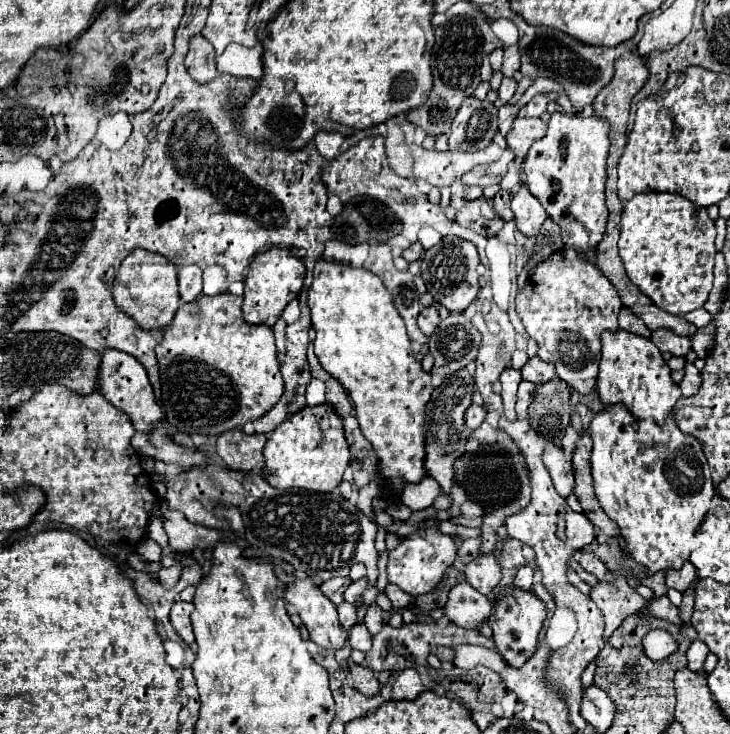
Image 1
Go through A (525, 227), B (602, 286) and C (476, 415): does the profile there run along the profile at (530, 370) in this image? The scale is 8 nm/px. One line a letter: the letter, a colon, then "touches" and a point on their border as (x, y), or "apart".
A: apart
B: touches (549, 362)
C: apart

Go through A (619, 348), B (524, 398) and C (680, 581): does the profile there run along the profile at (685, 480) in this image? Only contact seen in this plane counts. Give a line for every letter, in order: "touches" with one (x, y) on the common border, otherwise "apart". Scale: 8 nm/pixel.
A: touches (624, 406)
B: apart
C: touches (678, 568)

